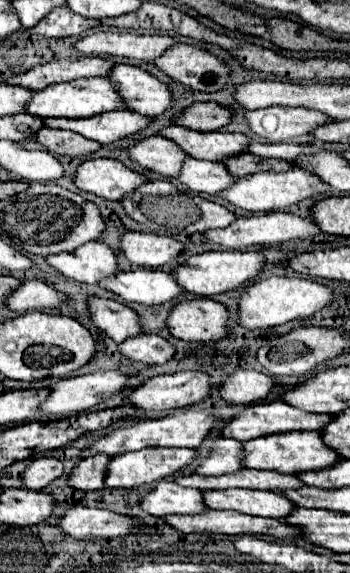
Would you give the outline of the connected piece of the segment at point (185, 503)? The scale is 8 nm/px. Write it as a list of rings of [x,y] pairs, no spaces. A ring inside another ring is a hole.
[[[160,480],[150,494],[140,498],[138,504],[152,516],[198,514],[206,510],[206,506],[202,504],[202,492],[194,488],[182,488],[174,484],[174,480]]]

